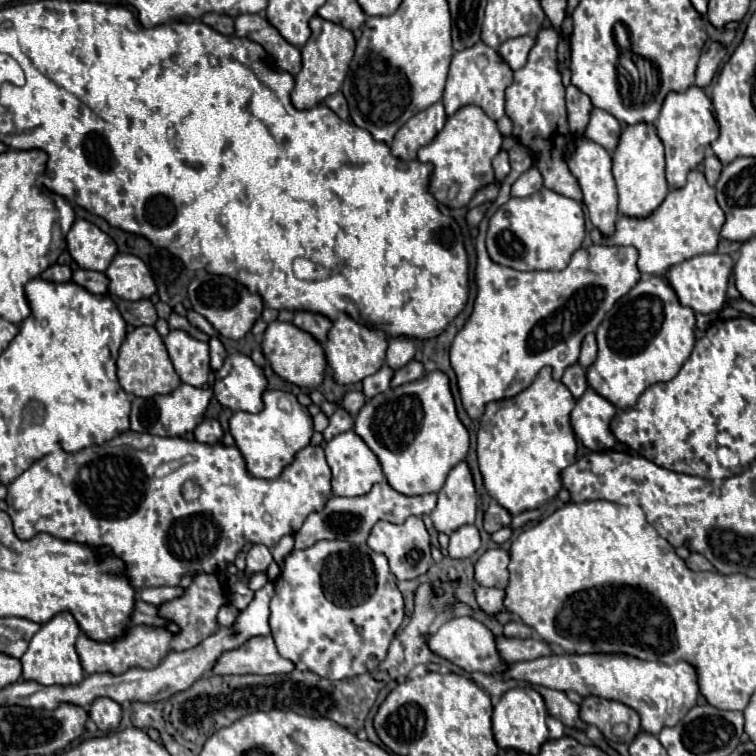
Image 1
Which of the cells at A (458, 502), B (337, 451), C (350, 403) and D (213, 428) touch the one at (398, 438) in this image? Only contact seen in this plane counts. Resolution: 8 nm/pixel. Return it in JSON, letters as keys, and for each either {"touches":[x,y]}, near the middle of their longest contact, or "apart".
{"A":{"touches":[448,473]},"B":{"touches":[371,451]},"C":{"touches":[361,408]},"D":"apart"}

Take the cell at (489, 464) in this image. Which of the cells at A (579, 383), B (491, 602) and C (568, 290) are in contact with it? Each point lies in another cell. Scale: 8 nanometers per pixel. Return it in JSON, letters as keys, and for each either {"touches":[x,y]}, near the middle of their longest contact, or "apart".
{"A":{"touches":[568,389]},"B":"apart","C":{"touches":[523,390]}}

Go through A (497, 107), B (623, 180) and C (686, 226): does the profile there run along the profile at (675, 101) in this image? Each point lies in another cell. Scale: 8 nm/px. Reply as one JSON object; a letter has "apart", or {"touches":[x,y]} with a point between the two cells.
{"A":"apart","B":{"touches":[664,156]},"C":{"touches":[686,180]}}

